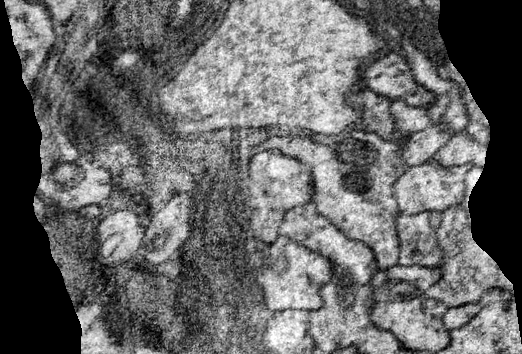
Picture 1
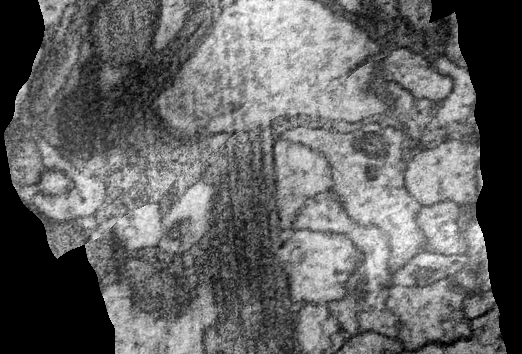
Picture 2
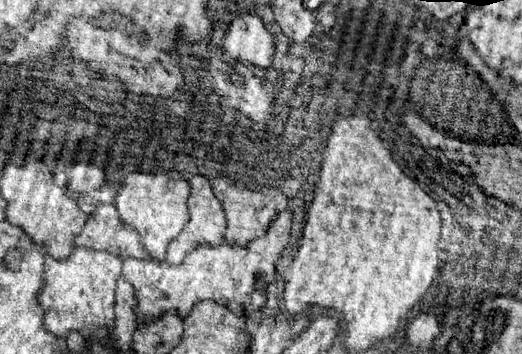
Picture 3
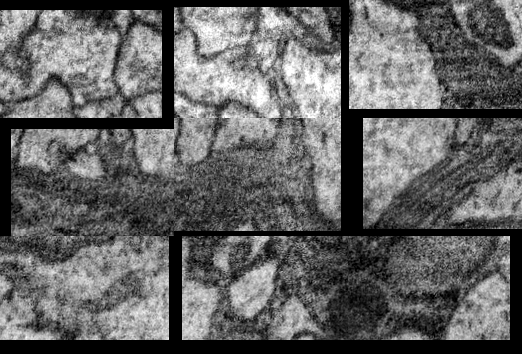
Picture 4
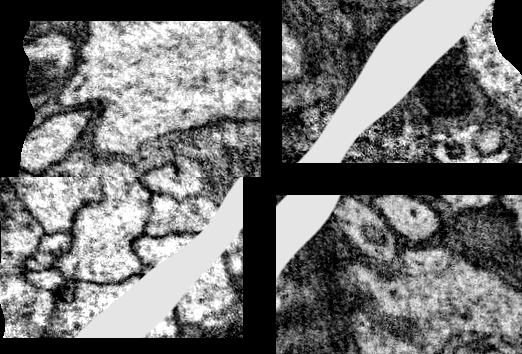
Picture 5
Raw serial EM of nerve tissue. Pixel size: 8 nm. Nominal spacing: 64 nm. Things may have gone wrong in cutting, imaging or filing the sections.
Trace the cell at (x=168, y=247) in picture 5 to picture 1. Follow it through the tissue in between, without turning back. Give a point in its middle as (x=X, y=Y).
(x=290, y=277)

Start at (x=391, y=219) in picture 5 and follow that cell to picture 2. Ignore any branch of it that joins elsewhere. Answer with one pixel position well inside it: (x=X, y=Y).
(x=140, y=227)

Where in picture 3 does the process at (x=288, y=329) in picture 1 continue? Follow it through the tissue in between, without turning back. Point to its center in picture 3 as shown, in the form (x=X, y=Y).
(x=80, y=177)

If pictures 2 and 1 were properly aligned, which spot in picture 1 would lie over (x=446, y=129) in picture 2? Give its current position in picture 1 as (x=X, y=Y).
(x=435, y=141)

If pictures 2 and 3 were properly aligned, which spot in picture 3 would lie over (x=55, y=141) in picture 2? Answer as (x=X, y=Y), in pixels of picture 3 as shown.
(x=353, y=1)

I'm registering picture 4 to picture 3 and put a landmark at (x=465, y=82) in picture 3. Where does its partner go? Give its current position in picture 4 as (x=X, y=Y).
(x=443, y=275)

